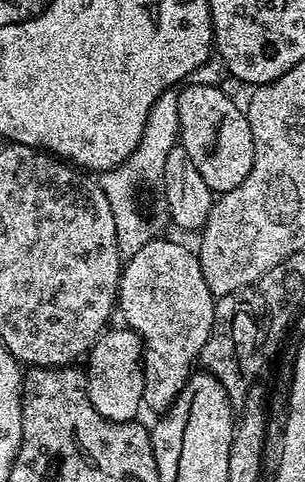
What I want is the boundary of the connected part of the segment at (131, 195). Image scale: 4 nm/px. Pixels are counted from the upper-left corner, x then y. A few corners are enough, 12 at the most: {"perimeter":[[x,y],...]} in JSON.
{"perimeter":[[177,93],[159,95],[141,146],[99,180],[122,254],[154,240],[137,188],[180,136]]}

